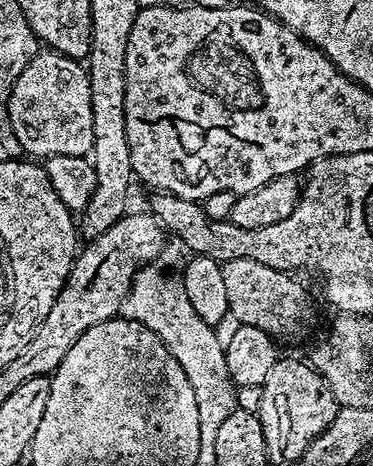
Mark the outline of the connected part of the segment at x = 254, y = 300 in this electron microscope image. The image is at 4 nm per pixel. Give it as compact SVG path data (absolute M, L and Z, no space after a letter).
M226 261L222 264L222 289L226 293L228 315L236 318L237 324L245 323L262 329L277 341L292 339L295 335L304 335L312 323L312 299L308 291L287 271L279 271L270 265L261 265L258 261Z

